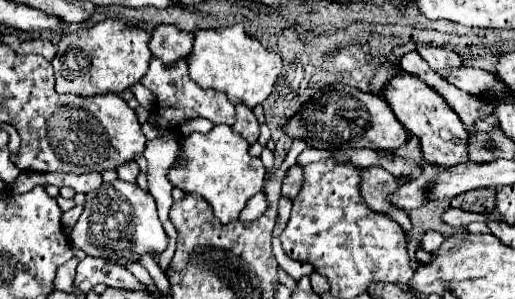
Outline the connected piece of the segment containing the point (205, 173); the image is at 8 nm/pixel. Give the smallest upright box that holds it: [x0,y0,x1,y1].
[167,125,265,223]

